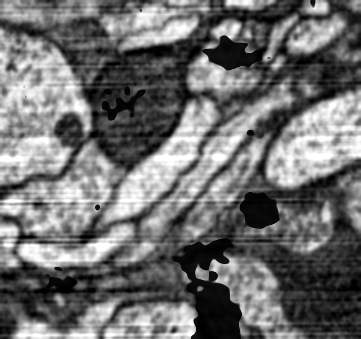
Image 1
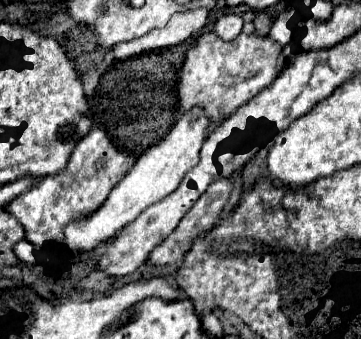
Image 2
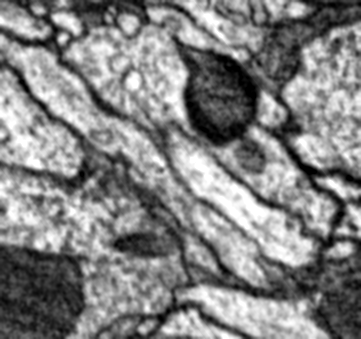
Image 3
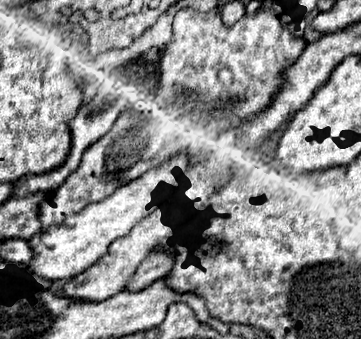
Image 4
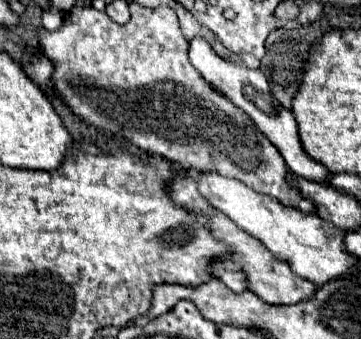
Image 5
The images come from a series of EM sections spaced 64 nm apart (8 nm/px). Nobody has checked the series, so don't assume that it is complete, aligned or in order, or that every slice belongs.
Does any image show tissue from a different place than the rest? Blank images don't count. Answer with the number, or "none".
none

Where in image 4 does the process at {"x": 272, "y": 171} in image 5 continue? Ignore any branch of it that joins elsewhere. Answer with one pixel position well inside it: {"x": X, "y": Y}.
{"x": 212, "y": 77}

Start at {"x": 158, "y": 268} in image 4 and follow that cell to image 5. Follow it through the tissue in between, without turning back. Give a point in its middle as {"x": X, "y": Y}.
{"x": 224, "y": 270}

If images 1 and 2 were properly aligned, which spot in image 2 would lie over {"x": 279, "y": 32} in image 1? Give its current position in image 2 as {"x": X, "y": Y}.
{"x": 279, "y": 32}

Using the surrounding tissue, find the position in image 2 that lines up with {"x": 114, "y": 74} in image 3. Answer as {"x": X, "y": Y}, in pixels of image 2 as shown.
{"x": 246, "y": 74}

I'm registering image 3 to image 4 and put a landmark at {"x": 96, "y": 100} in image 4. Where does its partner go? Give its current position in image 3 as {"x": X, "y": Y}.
{"x": 271, "y": 99}

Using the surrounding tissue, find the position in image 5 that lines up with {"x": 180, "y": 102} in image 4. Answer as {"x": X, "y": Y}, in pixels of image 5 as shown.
{"x": 173, "y": 103}

